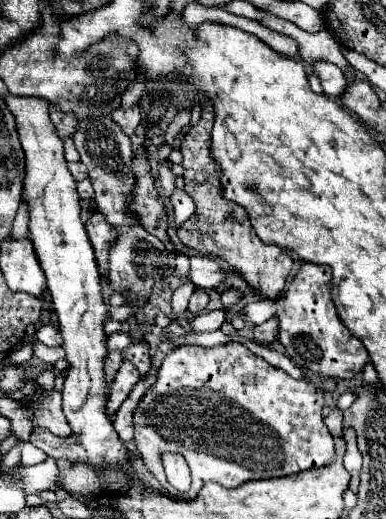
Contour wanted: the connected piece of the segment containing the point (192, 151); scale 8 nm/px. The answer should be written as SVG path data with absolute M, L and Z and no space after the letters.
M209 103L203 105L199 123L185 135L181 143L181 155L183 155L183 181L185 191L195 201L195 213L177 229L177 235L181 243L193 251L199 251L201 255L211 255L215 259L221 259L225 265L235 267L235 271L241 275L241 279L259 291L265 299L277 301L289 271L293 267L293 261L287 251L275 245L265 245L253 231L249 217L241 205L233 205L233 201L227 201L219 193L219 169L209 153L209 137L213 127L213 107Z

